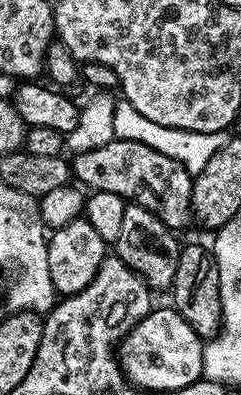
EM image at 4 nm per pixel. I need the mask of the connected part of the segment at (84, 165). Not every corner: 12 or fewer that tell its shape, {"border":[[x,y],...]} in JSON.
{"border":[[116,139],[73,154],[72,177],[192,221],[194,177],[144,143]]}

